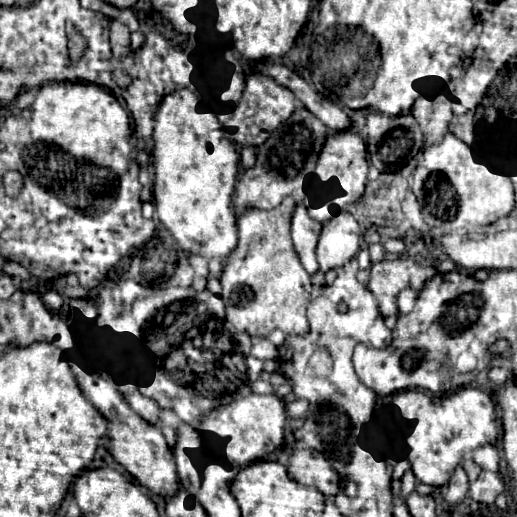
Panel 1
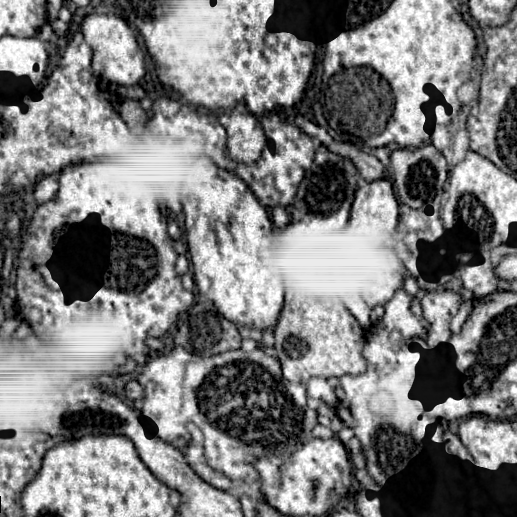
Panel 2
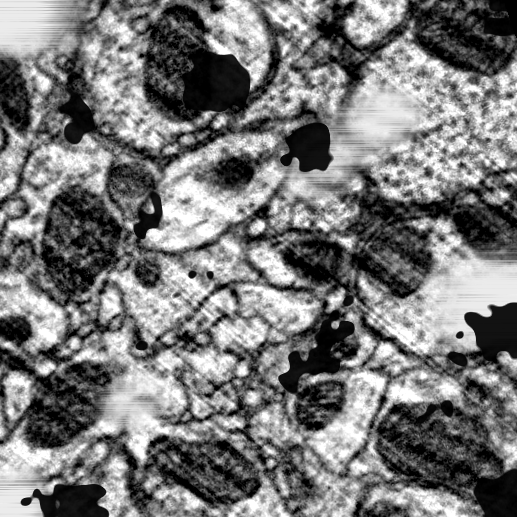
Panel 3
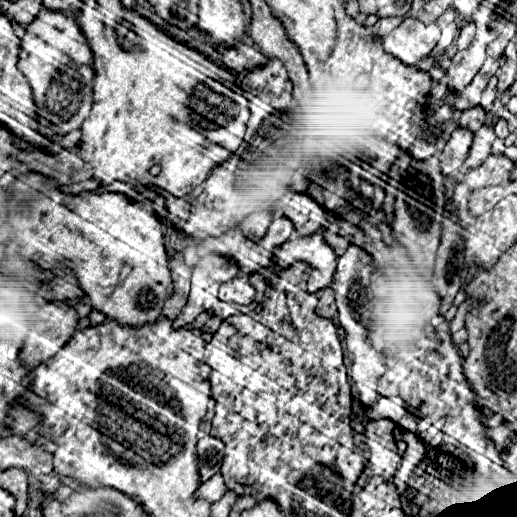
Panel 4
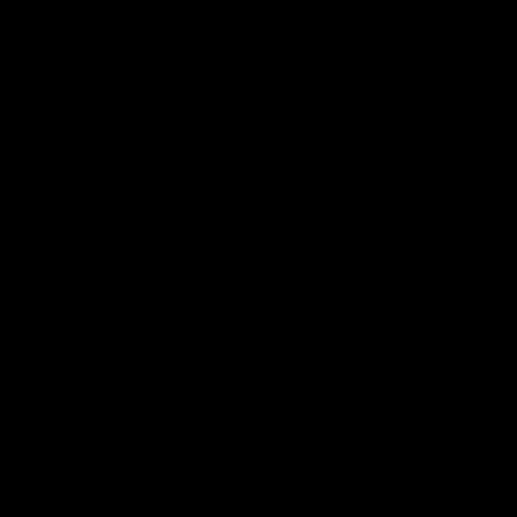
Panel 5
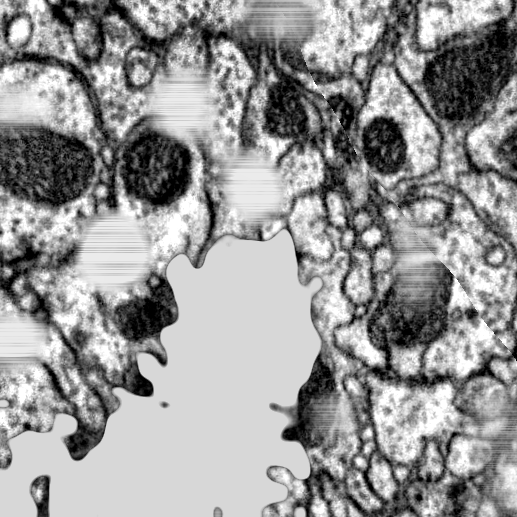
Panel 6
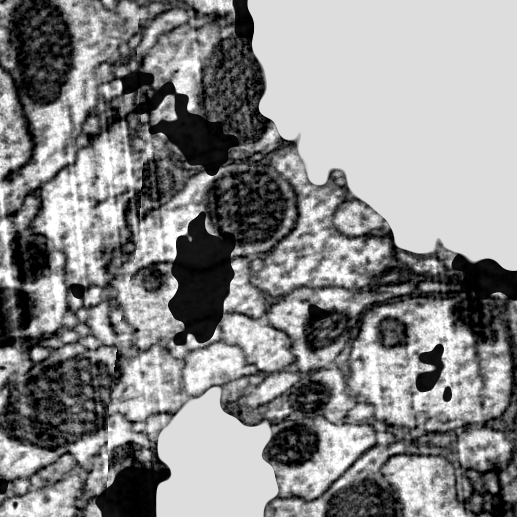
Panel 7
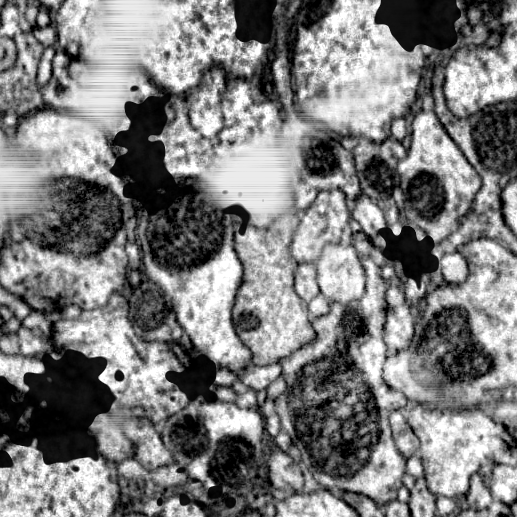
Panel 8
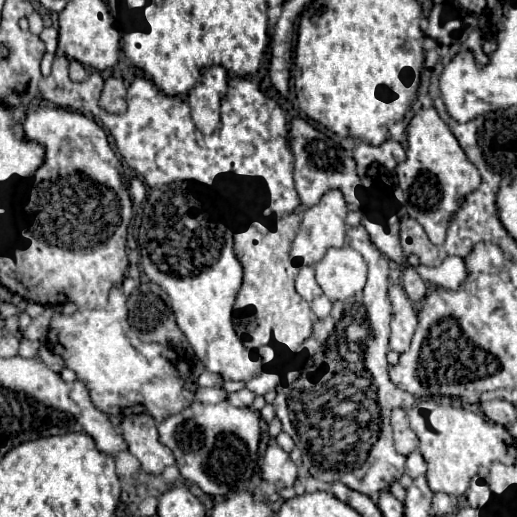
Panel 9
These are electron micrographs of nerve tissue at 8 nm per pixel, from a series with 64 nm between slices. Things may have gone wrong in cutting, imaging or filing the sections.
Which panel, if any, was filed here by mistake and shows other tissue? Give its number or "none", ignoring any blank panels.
4

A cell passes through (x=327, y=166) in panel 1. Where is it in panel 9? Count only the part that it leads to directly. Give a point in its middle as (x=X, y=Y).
(x=324, y=227)

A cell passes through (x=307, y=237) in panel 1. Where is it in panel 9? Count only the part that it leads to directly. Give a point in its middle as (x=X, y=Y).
(x=307, y=286)

